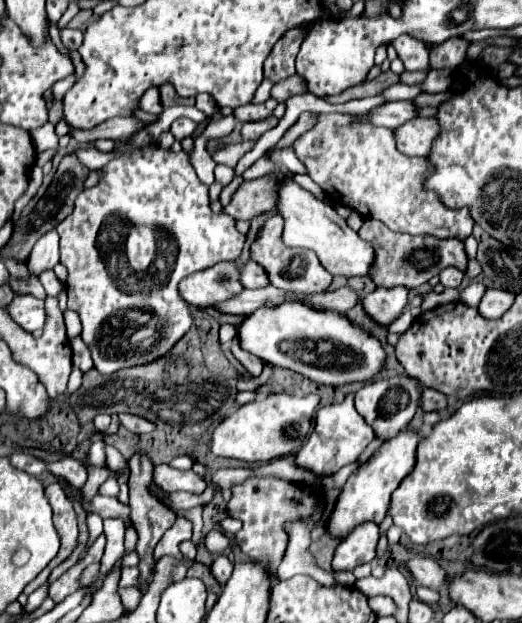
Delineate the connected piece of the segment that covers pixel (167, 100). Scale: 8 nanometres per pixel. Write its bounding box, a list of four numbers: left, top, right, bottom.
[159,84,195,108]

